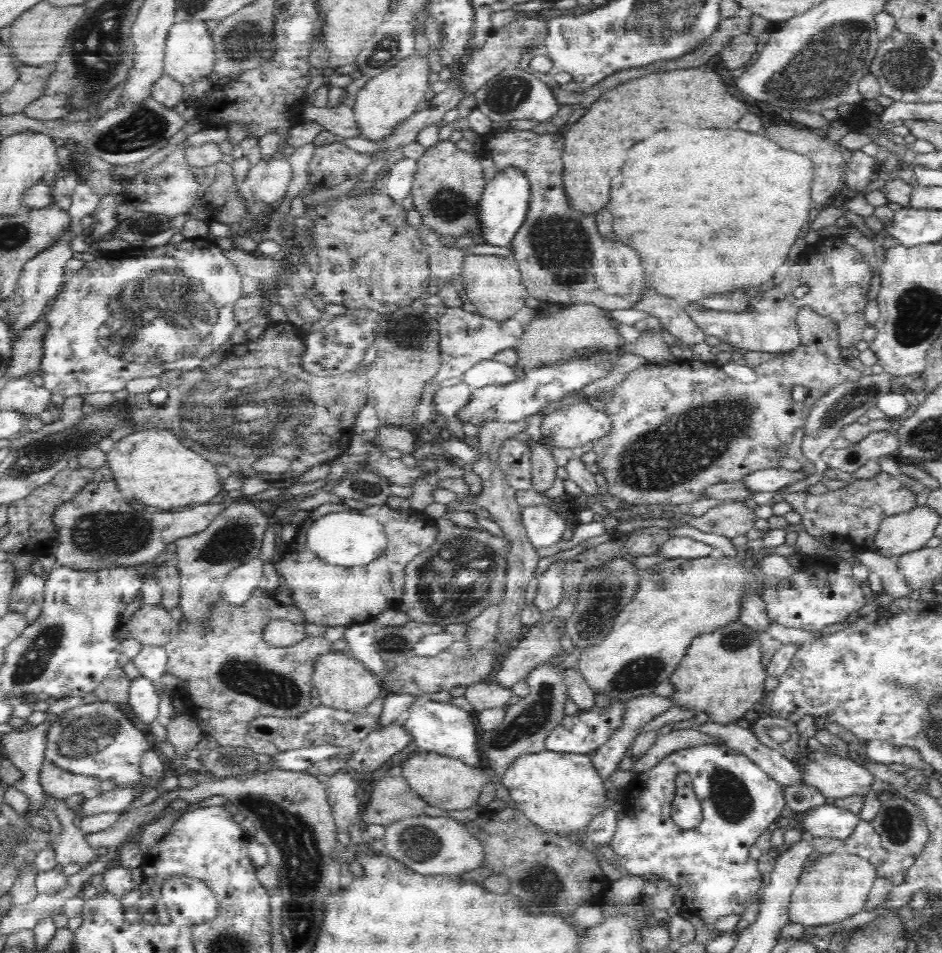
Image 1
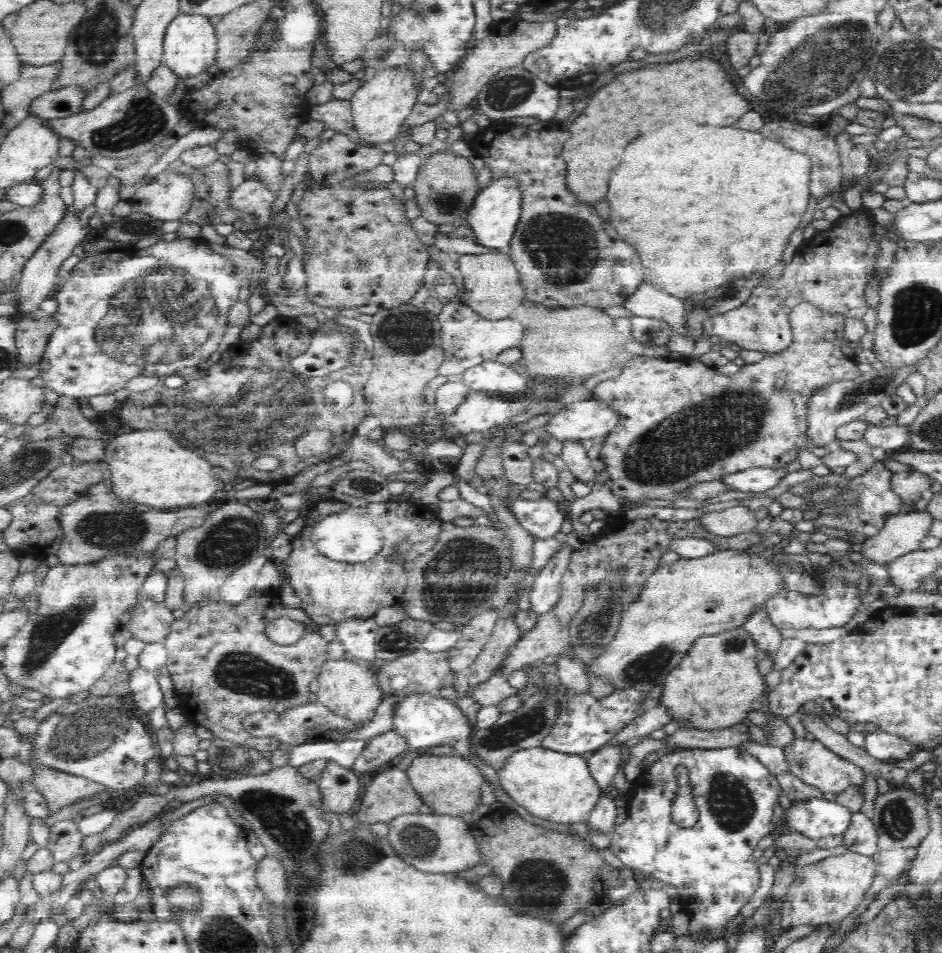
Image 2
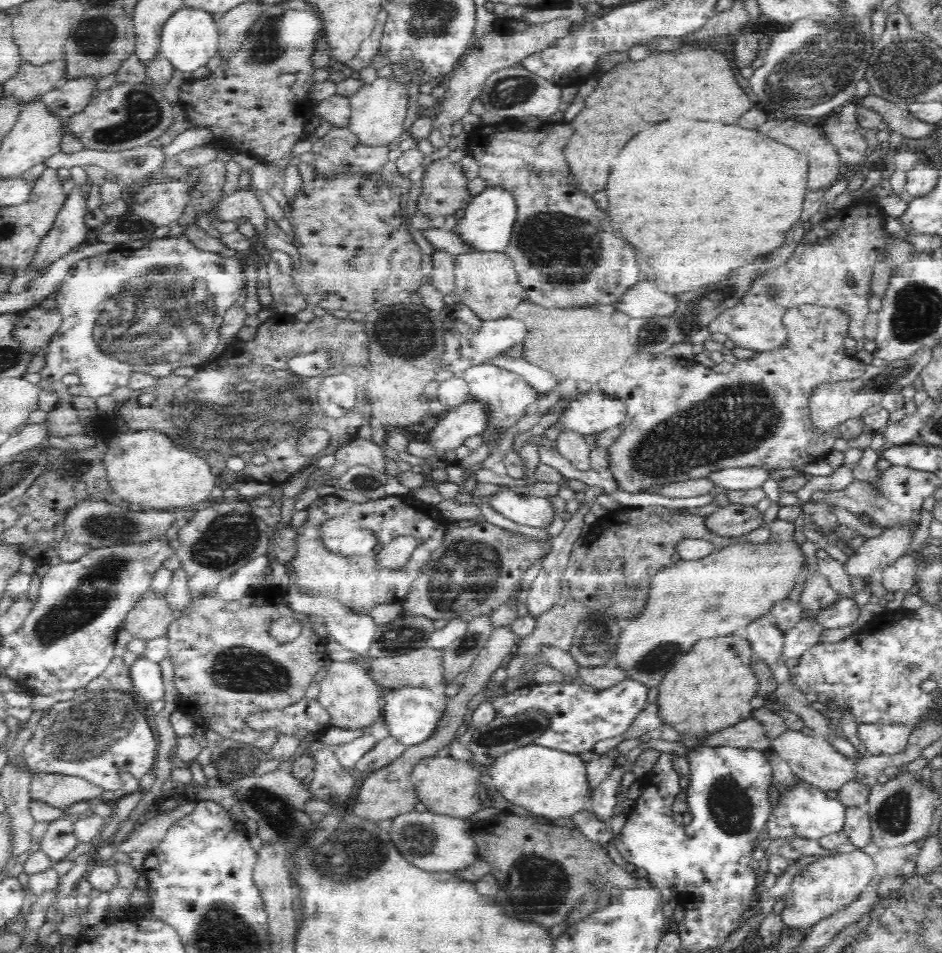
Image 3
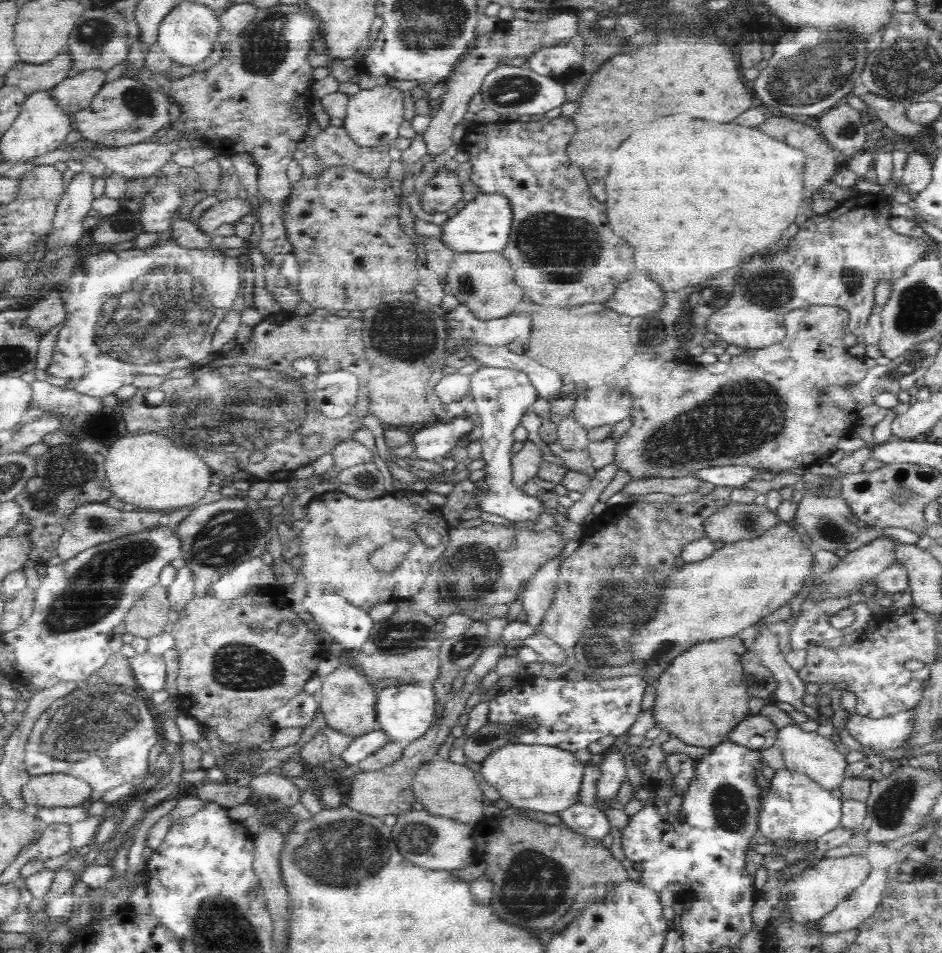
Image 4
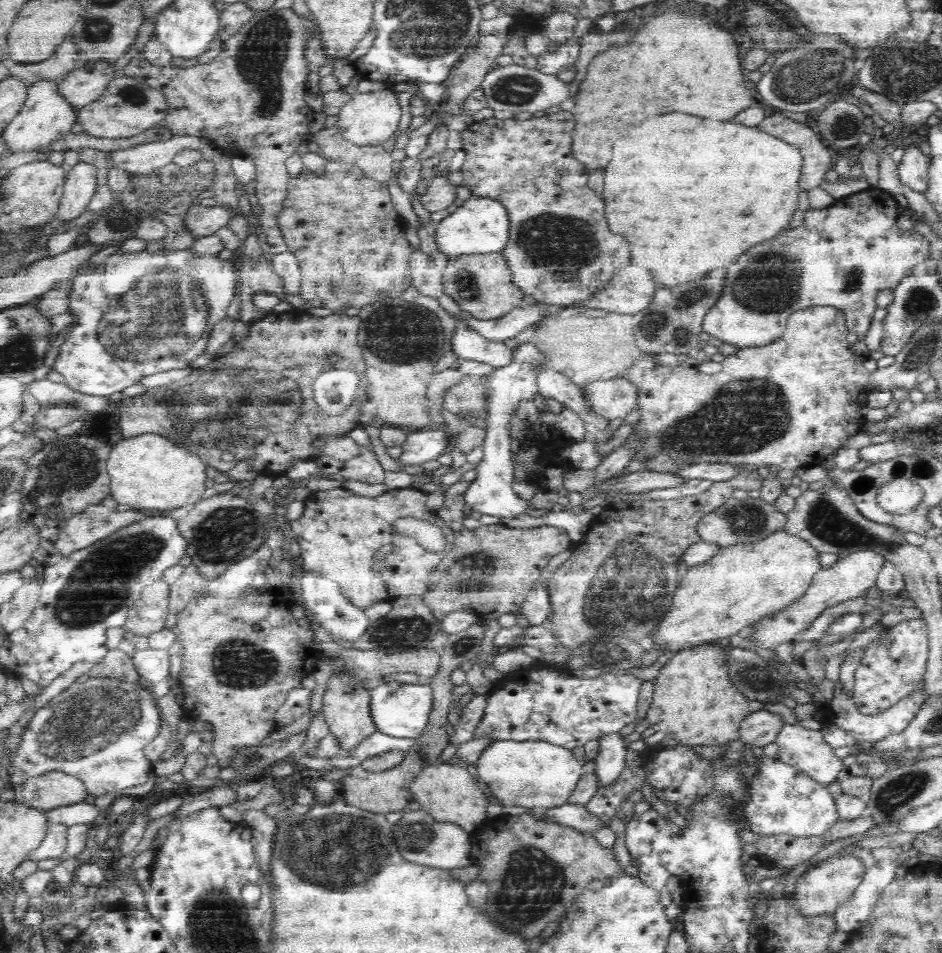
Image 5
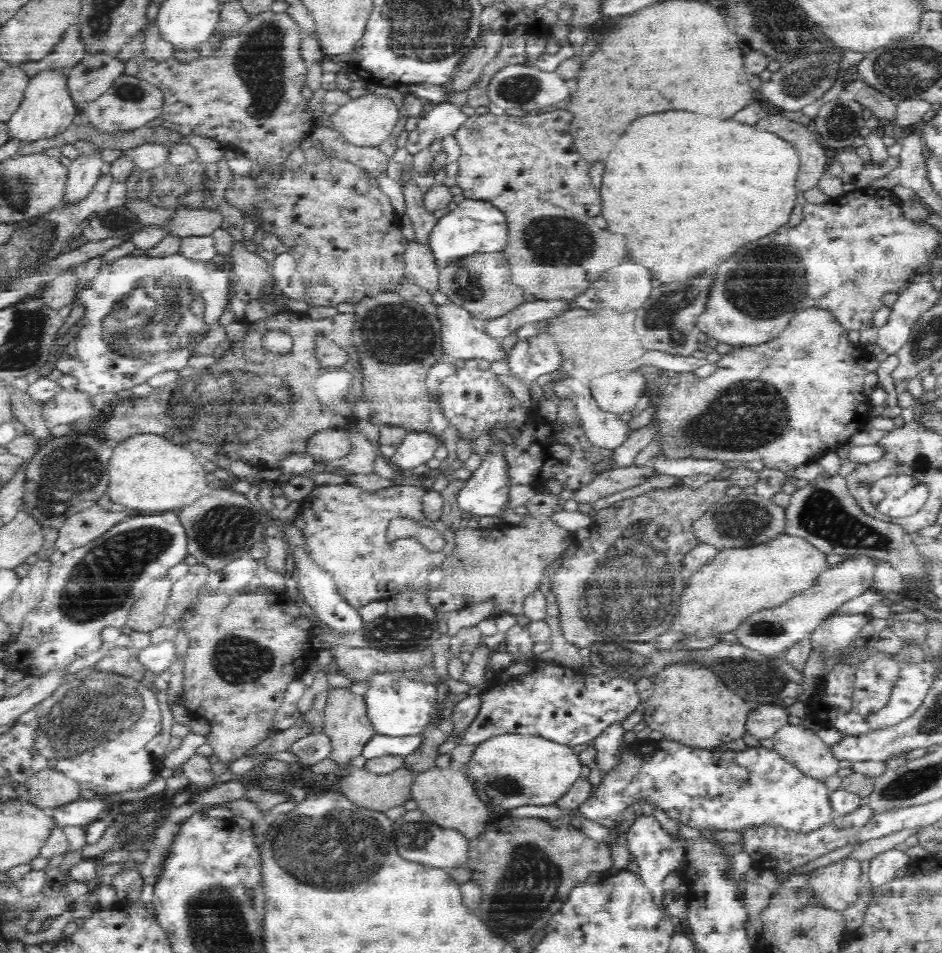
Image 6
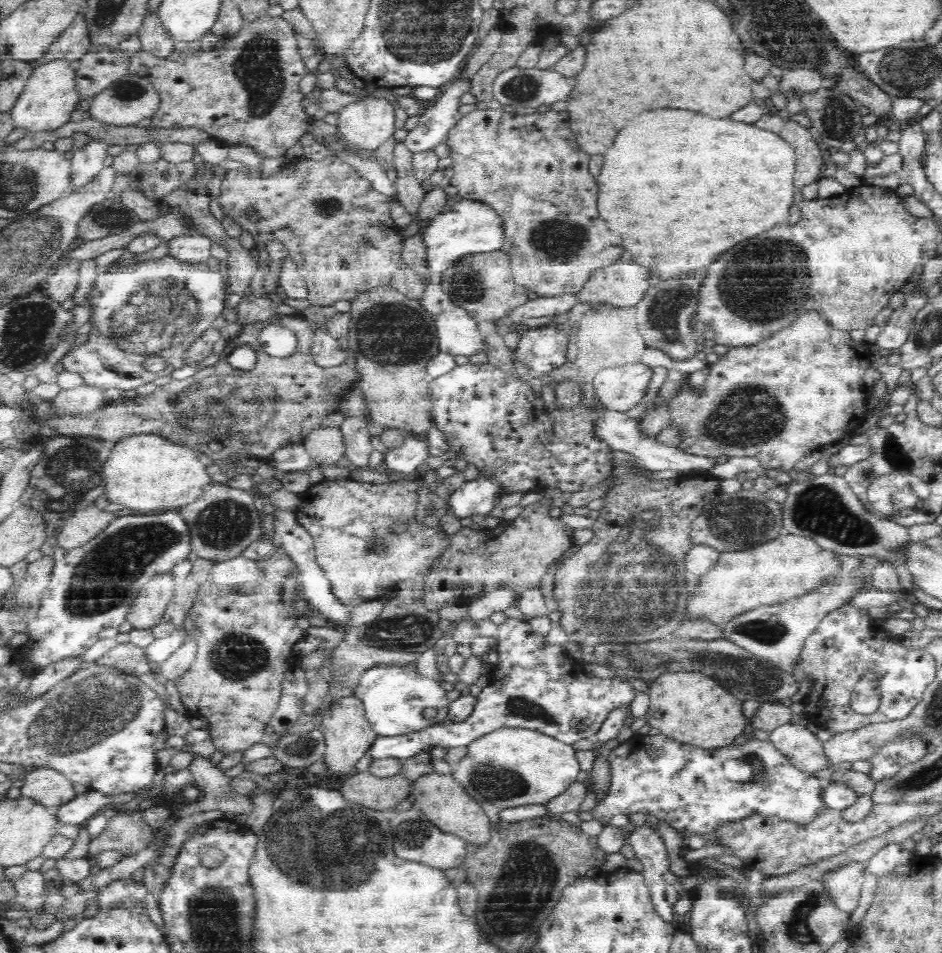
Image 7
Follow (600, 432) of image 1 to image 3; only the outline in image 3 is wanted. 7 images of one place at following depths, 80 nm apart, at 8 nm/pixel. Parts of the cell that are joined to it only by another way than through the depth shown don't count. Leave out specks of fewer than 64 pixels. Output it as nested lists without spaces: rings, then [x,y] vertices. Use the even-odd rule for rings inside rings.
[[[600,389],[579,395],[578,400],[571,401],[561,415],[560,428],[578,430],[584,435],[600,433],[625,421],[628,405],[619,396],[610,396]]]

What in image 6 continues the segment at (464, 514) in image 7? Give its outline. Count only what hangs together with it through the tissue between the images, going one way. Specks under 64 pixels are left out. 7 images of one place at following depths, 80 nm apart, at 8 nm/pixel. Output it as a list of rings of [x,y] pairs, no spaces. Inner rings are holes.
[[[488,455],[456,495],[458,509],[476,516],[499,515],[508,501],[508,479],[502,457]]]

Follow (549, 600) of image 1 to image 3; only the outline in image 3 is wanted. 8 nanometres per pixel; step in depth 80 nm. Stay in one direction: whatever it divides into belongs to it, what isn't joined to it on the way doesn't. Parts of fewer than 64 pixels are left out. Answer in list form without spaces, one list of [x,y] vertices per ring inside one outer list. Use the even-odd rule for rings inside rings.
[[[598,485],[588,486],[586,492],[584,492],[584,498],[580,500],[580,506],[578,506],[578,509],[570,516],[570,519],[563,524],[563,529],[560,534],[554,537],[554,542],[552,542],[554,543],[554,551],[544,557],[541,568],[535,579],[532,581],[530,590],[527,593],[525,604],[528,609],[528,615],[530,615],[532,619],[536,620],[541,614],[544,614],[544,612],[550,610],[554,604],[556,604],[557,599],[559,598],[559,590],[561,589],[560,579],[568,564],[570,553],[573,551],[573,542],[577,538],[581,538],[582,527],[586,526],[584,523],[586,514],[590,514],[592,504],[598,500],[598,496],[604,495],[605,492],[606,491]]]

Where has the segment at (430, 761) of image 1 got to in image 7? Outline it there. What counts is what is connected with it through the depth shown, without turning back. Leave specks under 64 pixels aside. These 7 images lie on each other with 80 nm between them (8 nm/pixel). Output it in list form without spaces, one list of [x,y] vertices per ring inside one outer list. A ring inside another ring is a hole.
[[[434,772],[421,776],[413,782],[411,793],[416,808],[424,812],[426,819],[440,831],[452,834],[464,840],[466,844],[478,847],[488,844],[494,827],[482,807],[464,793],[464,789],[460,788],[451,774],[440,775]]]

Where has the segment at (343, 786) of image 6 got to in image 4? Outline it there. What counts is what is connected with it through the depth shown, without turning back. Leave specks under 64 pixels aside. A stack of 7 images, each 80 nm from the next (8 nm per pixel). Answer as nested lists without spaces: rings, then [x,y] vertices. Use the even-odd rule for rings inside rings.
[[[496,641],[488,646],[483,646],[480,658],[471,667],[471,671],[467,676],[467,682],[462,690],[456,691],[452,695],[452,700],[448,702],[446,710],[444,710],[444,718],[440,724],[431,726],[421,738],[416,741],[407,742],[404,745],[404,753],[402,758],[392,766],[383,768],[379,771],[364,771],[358,772],[352,776],[350,784],[348,784],[348,806],[354,808],[362,813],[367,813],[372,816],[383,818],[386,815],[400,815],[411,810],[415,798],[412,792],[412,781],[416,771],[425,764],[432,762],[433,756],[439,750],[439,747],[446,741],[449,736],[449,729],[454,726],[459,720],[460,716],[464,716],[464,710],[467,700],[471,694],[476,690],[477,681],[480,681],[489,672],[494,670],[498,658],[506,655],[513,647],[508,644]]]

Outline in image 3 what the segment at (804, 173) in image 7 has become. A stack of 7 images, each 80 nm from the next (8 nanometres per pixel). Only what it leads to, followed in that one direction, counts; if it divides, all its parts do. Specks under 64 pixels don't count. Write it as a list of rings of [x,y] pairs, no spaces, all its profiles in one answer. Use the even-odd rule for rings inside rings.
[[[792,118],[778,119],[772,122],[772,119],[768,119],[768,122],[764,122],[758,130],[762,134],[768,135],[770,138],[791,146],[806,155],[808,161],[808,180],[806,180],[806,184],[808,184],[808,190],[810,191],[818,191],[824,186],[830,187],[844,171],[838,151],[821,132],[817,122],[796,122]]]

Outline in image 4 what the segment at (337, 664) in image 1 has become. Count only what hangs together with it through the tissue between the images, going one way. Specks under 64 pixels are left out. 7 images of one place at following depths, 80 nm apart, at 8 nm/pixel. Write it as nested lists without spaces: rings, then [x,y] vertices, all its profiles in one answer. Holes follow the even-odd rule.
[[[345,662],[340,664],[332,674],[322,677],[322,681],[322,694],[319,702],[327,727],[336,732],[340,731],[340,734],[351,740],[351,744],[376,728],[376,689],[371,681]]]

